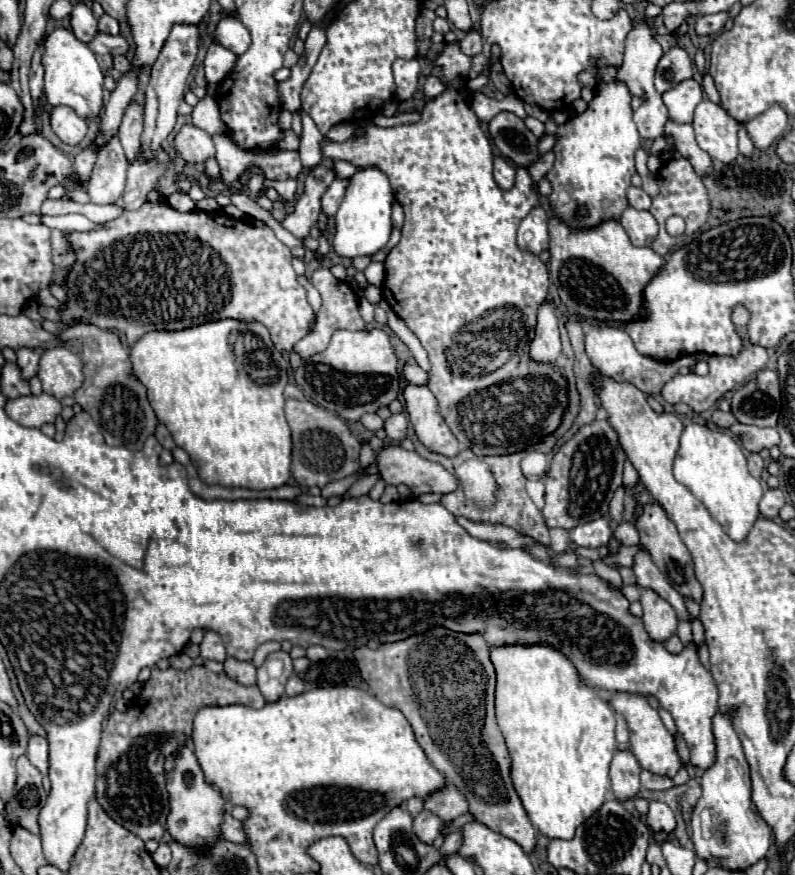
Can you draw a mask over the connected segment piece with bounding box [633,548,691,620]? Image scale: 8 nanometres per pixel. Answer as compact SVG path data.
M639 548L637 554L633 556L633 572L635 572L635 578L637 578L637 586L655 590L659 596L663 596L677 610L679 618L691 620L691 616L687 614L687 608L685 608L683 596L665 580L665 576L653 564L653 560L651 560L651 556L649 556L647 550Z

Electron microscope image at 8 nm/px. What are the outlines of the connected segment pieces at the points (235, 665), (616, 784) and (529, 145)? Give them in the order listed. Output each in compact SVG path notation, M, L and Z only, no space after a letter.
M235 658L225 660L225 674L243 686L255 684L255 666L251 662L239 662Z
M617 752L611 762L611 782L613 794L619 802L635 798L641 784L639 784L641 766L631 752Z
M499 112L491 118L487 128L499 154L513 162L513 166L529 168L541 160L541 154L537 154L539 138L513 112Z

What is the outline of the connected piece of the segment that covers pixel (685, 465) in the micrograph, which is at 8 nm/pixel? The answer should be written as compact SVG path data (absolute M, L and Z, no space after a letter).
M703 424L685 426L673 472L675 478L705 504L709 514L721 524L731 540L743 542L747 538L749 530L759 518L759 500L763 490L759 480L749 474L741 446L729 434L711 430Z

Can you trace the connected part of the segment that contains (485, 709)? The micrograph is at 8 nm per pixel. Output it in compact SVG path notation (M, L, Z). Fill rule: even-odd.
M433 628L423 636L411 636L395 644L381 644L377 650L363 646L353 650L353 654L363 680L371 688L371 694L377 696L383 704L399 708L407 716L429 760L467 798L475 820L493 832L515 840L525 848L527 854L531 854L537 842L537 832L531 826L529 816L511 782L511 758L495 722L495 668L489 660L489 646L485 638L447 632L447 628Z

